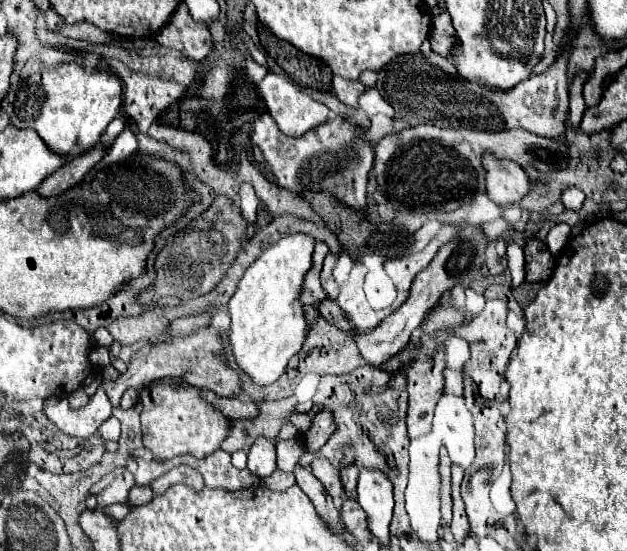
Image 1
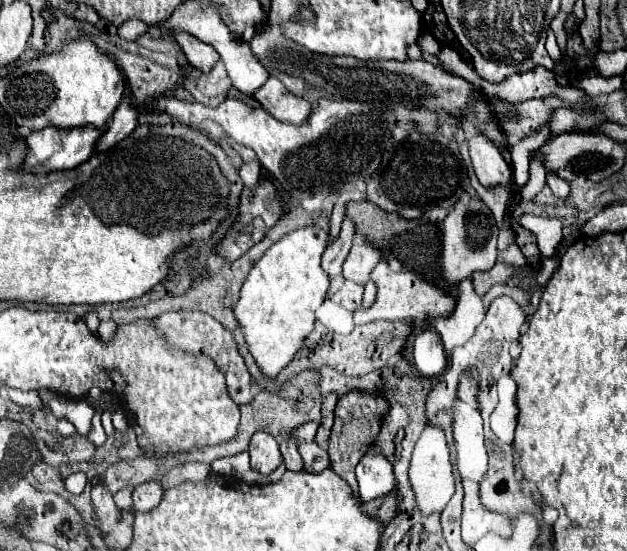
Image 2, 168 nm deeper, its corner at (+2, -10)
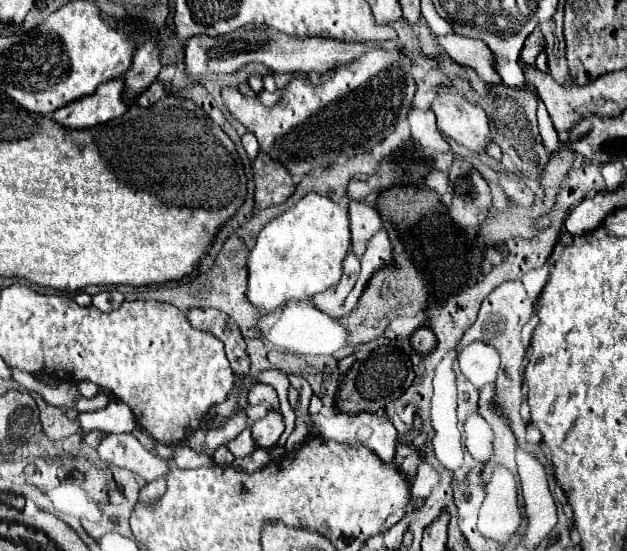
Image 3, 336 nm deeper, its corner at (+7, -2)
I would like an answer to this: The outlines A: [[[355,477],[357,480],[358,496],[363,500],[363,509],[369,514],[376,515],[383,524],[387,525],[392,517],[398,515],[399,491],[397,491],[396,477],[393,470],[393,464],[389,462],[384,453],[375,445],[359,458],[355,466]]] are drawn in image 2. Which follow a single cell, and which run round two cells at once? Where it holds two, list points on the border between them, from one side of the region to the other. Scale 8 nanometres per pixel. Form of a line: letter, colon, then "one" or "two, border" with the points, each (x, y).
A: two, border (395, 488), (384, 495), (379, 495), (364, 503)

